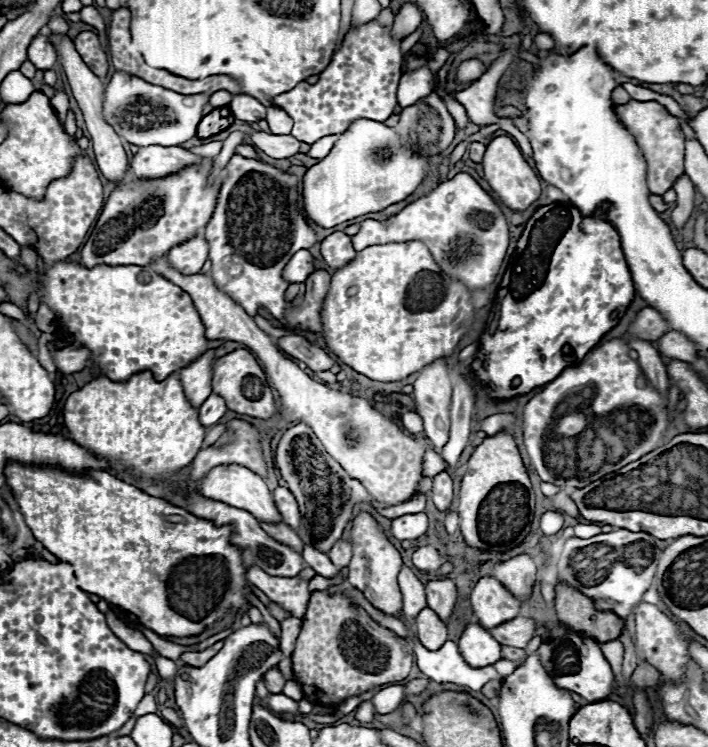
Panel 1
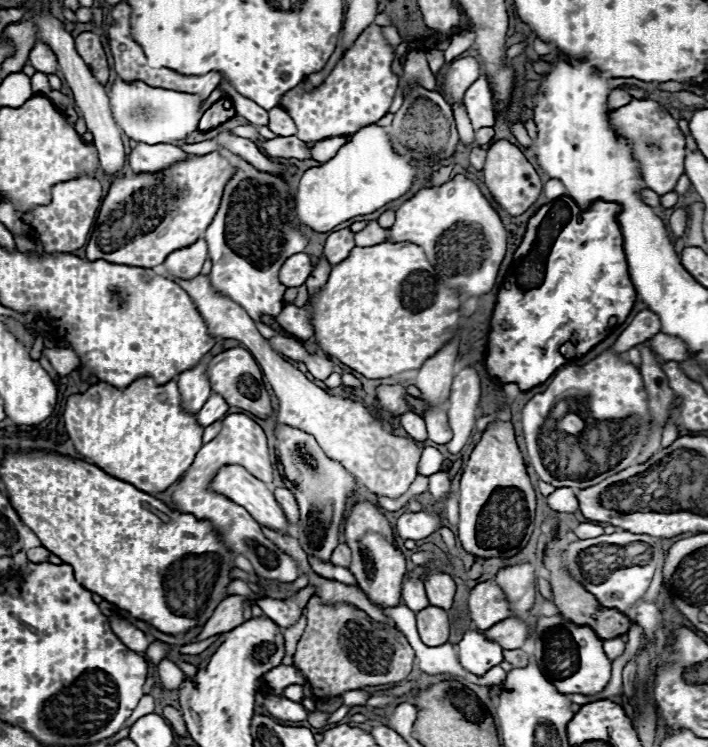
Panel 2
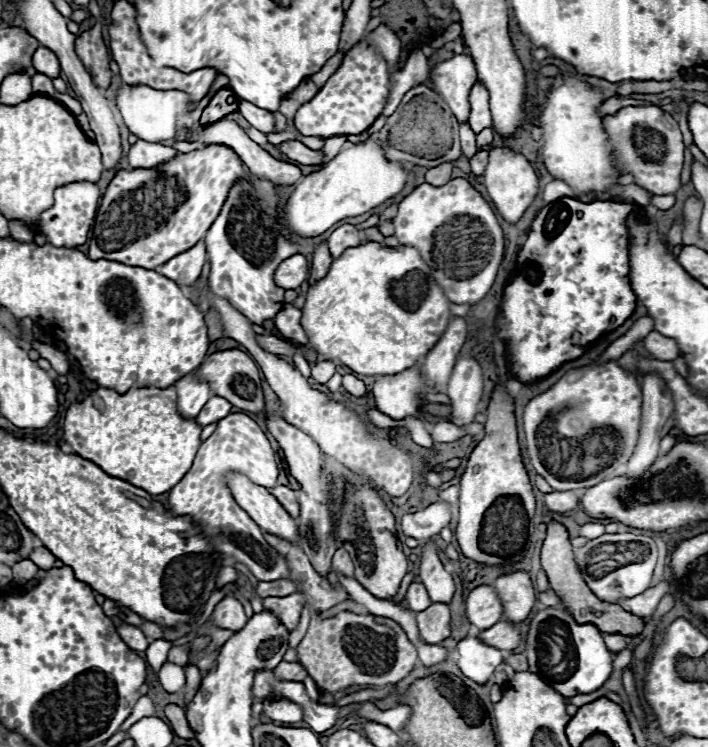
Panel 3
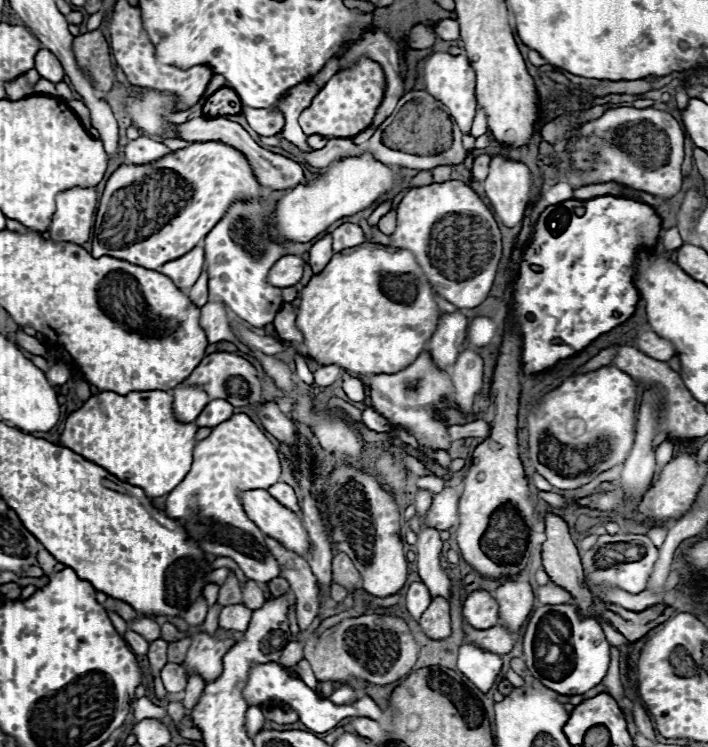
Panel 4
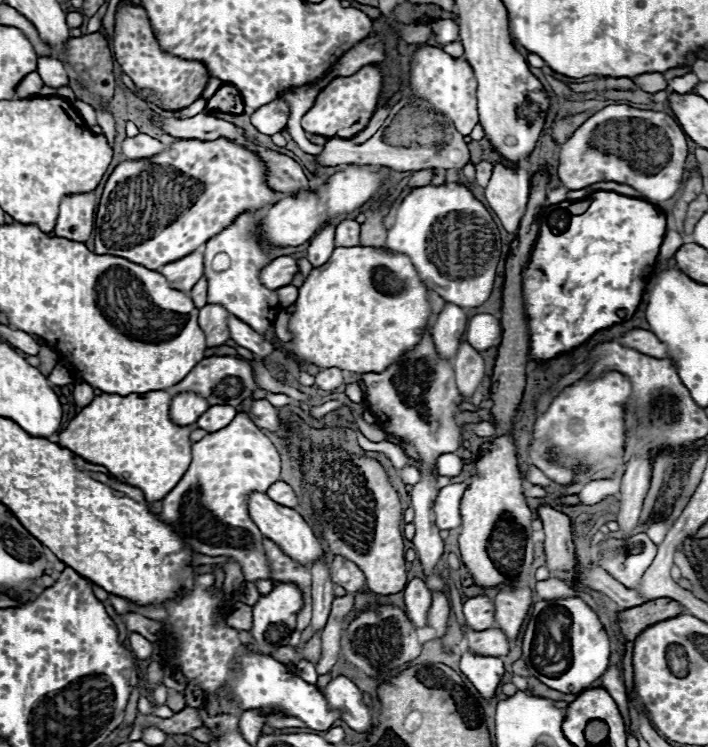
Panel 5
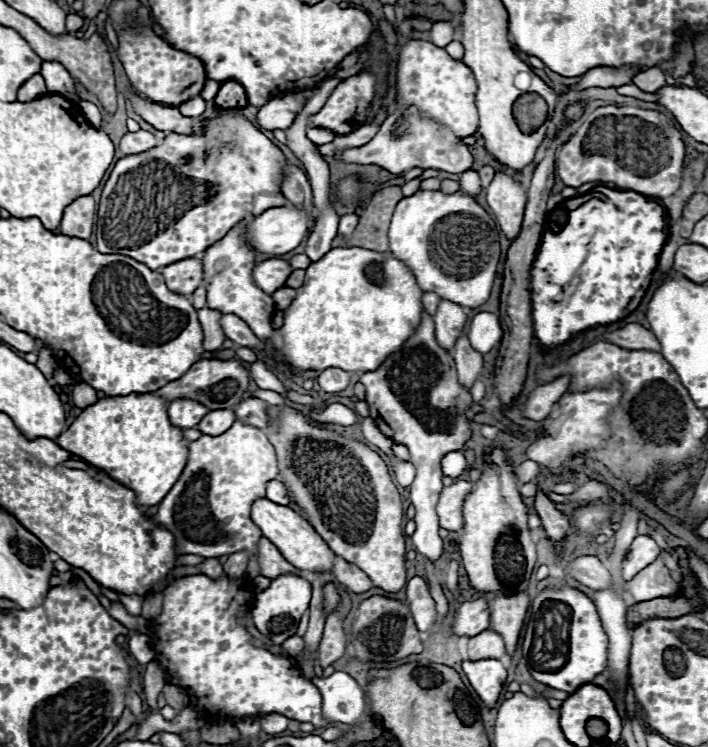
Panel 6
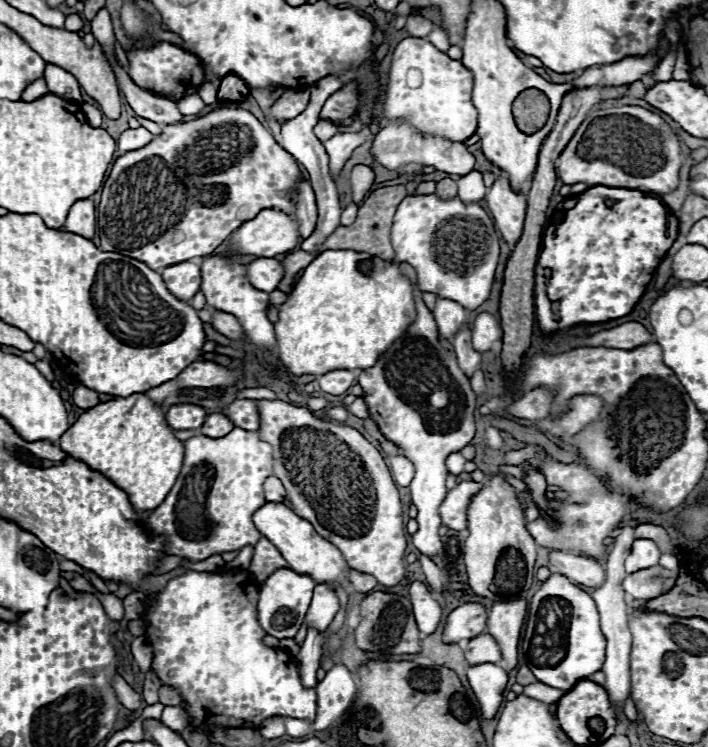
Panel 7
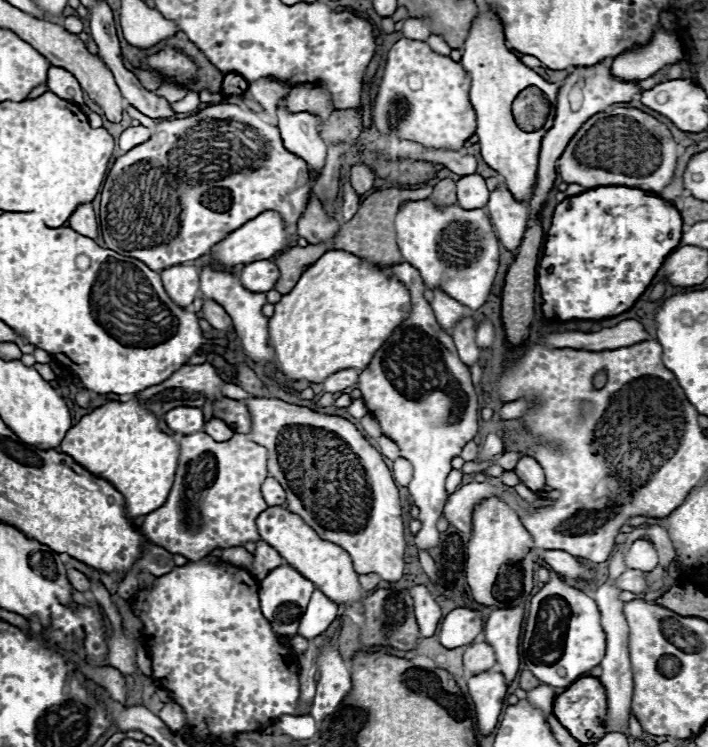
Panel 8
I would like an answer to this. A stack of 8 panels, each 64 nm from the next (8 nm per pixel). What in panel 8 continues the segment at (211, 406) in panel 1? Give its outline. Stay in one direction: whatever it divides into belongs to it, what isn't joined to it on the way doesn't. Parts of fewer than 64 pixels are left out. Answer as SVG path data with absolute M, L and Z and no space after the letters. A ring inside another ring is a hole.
M218 418L208 420L206 426L204 426L204 432L208 436L212 436L216 442L224 442L224 440L232 438L232 434L234 434L234 430L224 420L218 420Z

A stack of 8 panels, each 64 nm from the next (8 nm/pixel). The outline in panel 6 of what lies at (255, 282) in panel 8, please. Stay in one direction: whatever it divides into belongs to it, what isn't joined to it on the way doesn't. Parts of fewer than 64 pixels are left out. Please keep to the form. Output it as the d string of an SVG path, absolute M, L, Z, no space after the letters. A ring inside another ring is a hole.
M270 258L270 260L264 260L260 264L256 264L256 270L254 270L254 280L256 284L272 294L274 290L282 288L288 280L288 276L292 274L292 266L288 260L282 260L282 258Z

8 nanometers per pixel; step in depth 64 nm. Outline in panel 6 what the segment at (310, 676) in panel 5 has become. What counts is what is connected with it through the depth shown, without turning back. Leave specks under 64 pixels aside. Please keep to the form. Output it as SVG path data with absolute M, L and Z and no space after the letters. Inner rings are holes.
M346 672L312 681L322 694L322 712L328 722L358 724L364 714L364 692Z

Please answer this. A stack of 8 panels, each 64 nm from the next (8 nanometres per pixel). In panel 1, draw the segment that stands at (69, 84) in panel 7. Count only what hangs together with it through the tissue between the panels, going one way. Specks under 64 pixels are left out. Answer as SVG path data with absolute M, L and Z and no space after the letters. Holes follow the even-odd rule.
M38 34L32 38L28 46L28 60L40 68L40 70L50 70L56 64L56 48L52 40L46 34Z

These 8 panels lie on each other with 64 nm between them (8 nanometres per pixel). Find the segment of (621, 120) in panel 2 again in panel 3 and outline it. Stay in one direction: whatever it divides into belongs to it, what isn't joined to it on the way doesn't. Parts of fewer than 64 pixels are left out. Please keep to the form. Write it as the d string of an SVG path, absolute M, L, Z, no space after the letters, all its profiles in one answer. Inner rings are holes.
M626 106L602 120L608 132L608 144L618 164L628 166L628 176L640 188L652 194L674 194L680 188L680 172L684 164L684 140L678 122L660 106Z

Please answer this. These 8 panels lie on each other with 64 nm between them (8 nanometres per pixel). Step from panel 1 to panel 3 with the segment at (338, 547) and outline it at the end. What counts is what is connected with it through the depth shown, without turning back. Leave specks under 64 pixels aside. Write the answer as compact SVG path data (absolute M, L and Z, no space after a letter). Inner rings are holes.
M346 548L336 550L336 554L332 558L332 570L354 576L354 566L352 566L352 560L350 560L350 554L346 552Z

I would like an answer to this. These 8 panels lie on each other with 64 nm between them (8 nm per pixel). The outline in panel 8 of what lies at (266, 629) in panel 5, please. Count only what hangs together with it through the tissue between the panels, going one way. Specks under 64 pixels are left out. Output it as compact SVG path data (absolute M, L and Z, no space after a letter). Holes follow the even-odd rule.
M284 564L284 566L278 566L274 568L262 582L260 582L260 606L262 606L262 614L264 618L270 622L272 630L282 636L282 638L294 638L296 632L298 632L298 624L300 624L300 618L308 606L308 600L314 592L314 584L304 578L300 572L292 570L292 566Z

